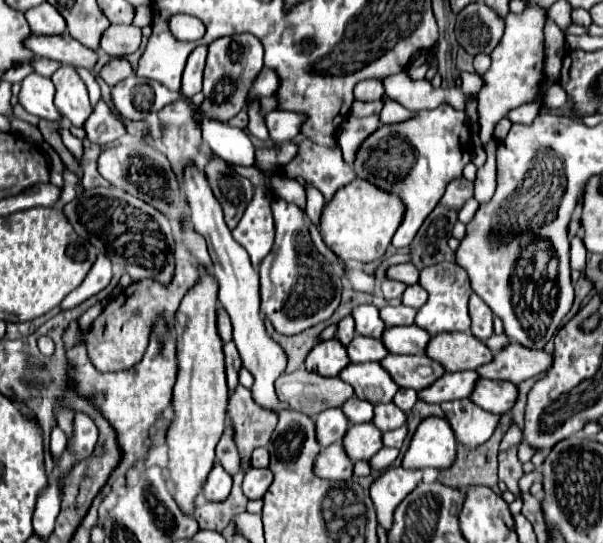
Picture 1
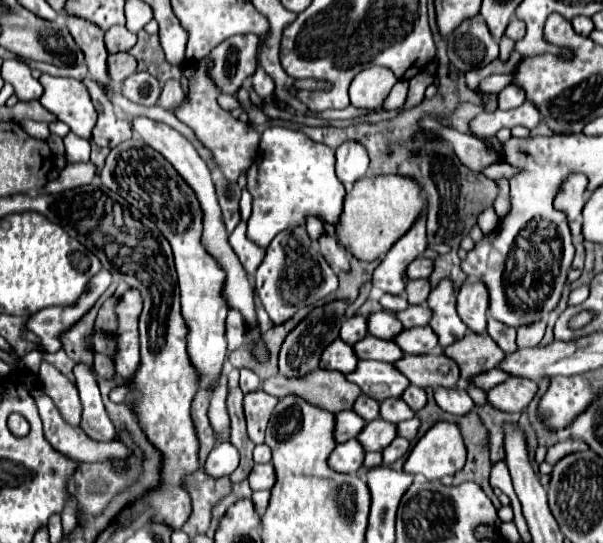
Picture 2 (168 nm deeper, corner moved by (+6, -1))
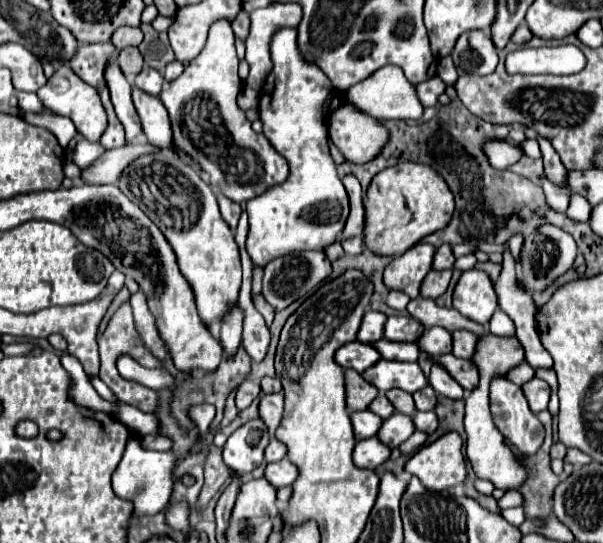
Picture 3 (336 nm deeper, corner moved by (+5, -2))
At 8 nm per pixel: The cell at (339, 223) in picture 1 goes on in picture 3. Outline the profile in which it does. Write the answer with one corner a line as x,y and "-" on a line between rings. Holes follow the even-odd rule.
398,163
380,171
366,193
366,247
378,255
402,255
420,239
444,229
454,213
454,195
444,177
424,163

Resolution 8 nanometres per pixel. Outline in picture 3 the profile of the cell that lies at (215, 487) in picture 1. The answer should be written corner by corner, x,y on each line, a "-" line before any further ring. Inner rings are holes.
252,419
236,429
224,445
224,463
232,471
248,475
264,461
264,449
270,443
268,427
262,419

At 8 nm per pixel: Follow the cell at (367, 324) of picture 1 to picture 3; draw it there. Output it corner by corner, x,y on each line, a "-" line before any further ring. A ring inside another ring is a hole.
394,315
388,317
388,323
384,327
384,337
390,341
408,341
414,343
424,333
424,327
418,323
418,319
412,319
410,315

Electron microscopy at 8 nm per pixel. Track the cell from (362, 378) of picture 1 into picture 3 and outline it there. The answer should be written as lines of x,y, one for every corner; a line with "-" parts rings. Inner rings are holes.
380,359
376,367
364,371
364,379
374,383
380,391
390,391
392,387
396,387
408,393
416,393
422,387
430,385
428,377
424,375
418,363
400,363
400,361
386,361
386,359

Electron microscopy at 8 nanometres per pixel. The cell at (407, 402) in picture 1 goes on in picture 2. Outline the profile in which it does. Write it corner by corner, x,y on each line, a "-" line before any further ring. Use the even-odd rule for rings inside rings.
409,386
409,388
403,392
401,398
405,400
405,404
407,404
413,412
421,410
421,408
425,406
425,402
427,402
425,390
423,390
423,388
417,388
417,386

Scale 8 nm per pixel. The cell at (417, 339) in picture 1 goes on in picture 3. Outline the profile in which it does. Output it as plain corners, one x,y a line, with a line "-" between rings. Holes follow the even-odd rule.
428,327
418,343
422,351
452,351
452,333
444,327

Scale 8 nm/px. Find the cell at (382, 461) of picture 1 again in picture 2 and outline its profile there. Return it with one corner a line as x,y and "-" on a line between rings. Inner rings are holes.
395,438
385,450
383,450
383,464
385,466
389,466
389,464
393,464
397,458
401,458
407,450
409,450
409,442
405,440
405,438

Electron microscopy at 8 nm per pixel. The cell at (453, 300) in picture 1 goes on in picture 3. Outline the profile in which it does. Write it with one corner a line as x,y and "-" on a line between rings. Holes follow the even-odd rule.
454,331
452,333
452,339
454,339
454,349
452,353
460,359
472,359
474,353
476,353
476,343
478,343
478,337
472,335
470,331

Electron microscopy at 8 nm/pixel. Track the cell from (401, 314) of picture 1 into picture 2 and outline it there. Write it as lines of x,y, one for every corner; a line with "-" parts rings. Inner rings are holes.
409,306
401,312
395,312
395,318
401,324
415,324
415,326
425,326
427,318
431,318
431,310
427,306

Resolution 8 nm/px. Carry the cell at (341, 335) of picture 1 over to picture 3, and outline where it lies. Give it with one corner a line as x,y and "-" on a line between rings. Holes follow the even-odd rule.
368,311
362,319
360,331
358,331
358,341
362,343
376,343
384,337
384,323
386,323
386,315
378,313
378,311

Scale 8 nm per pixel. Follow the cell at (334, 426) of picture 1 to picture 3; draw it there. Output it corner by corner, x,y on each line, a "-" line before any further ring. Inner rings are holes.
366,409
366,411
354,411
350,417
352,417
354,435
356,435
358,441
376,435
380,431
380,427
382,427
382,419
378,415
374,415
370,409

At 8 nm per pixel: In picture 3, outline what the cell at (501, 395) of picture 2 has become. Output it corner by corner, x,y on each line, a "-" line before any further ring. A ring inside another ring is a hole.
534,377
532,381
528,381
524,385
524,395
528,399
528,405
532,409
532,413
540,413
548,407
550,401
550,385
538,377

